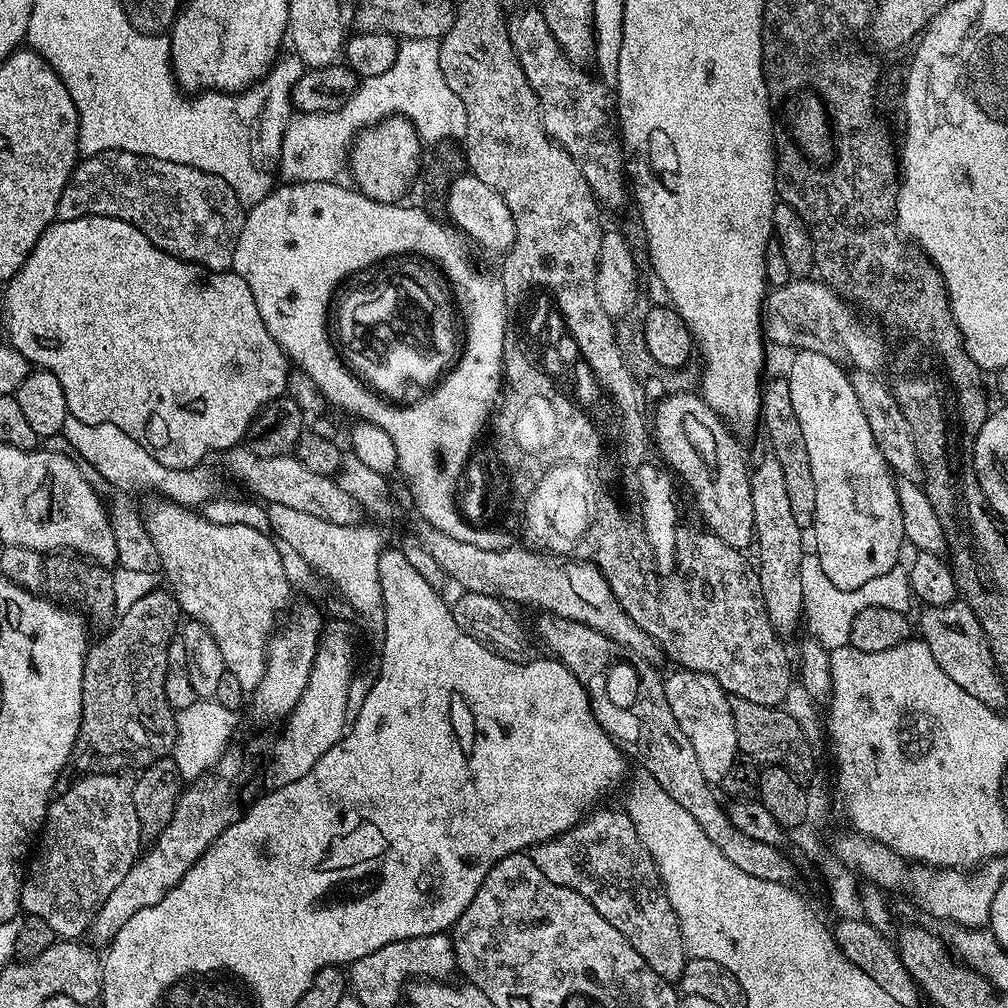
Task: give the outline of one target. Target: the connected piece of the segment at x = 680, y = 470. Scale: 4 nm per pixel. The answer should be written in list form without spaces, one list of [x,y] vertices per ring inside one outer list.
[[[695,391],[690,392],[674,392],[663,397],[664,401],[656,408],[656,417],[651,417],[650,420],[650,432],[654,437],[654,448],[660,451],[660,456],[673,468],[674,471],[680,475],[680,480],[686,487],[692,491],[692,496],[696,499],[696,508],[700,511],[700,516],[705,520],[707,531],[717,535],[718,538],[722,538],[722,542],[726,542],[732,548],[738,548],[741,550],[747,549],[753,543],[756,534],[756,523],[754,522],[754,502],[750,498],[750,490],[752,489],[752,482],[750,479],[750,464],[749,461],[744,461],[744,448],[735,440],[737,437],[730,431],[729,425],[725,421],[721,420],[720,416],[710,405],[704,400],[703,396],[697,394]]]

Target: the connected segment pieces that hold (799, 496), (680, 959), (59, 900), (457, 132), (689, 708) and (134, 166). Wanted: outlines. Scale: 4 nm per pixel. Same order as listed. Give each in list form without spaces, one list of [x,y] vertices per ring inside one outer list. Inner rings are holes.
[[[787,379],[772,380],[763,385],[762,397],[760,400],[760,420],[762,428],[768,431],[768,440],[771,451],[775,452],[779,464],[782,466],[782,474],[786,481],[786,495],[790,498],[790,510],[794,514],[794,519],[798,522],[801,530],[811,529],[814,518],[814,501],[817,494],[814,491],[814,474],[810,474],[810,453],[806,450],[806,441],[802,439],[802,425],[798,423],[798,418],[794,415],[794,406],[790,402],[790,386]]]
[[[597,807],[589,811],[584,819],[577,822],[570,830],[566,830],[560,836],[555,836],[553,840],[547,840],[535,845],[531,849],[530,855],[534,866],[550,878],[550,882],[558,882],[586,898],[606,922],[610,922],[646,958],[650,970],[658,974],[663,980],[669,982],[679,981],[684,964],[689,960],[687,948],[684,947],[682,930],[674,910],[670,906],[670,898],[666,898],[664,885],[660,883],[660,875],[652,861],[652,855],[642,846],[638,834],[634,830],[634,822],[630,822],[627,812],[612,808]]]
[[[113,773],[90,774],[74,780],[66,794],[49,803],[47,818],[44,820],[34,855],[21,881],[21,909],[27,915],[42,918],[44,922],[49,923],[50,928],[61,939],[76,940],[83,937],[80,936],[83,933],[87,933],[93,915],[114,892],[115,887],[126,878],[126,874],[142,852],[140,844],[144,842],[144,837],[133,800],[135,781],[131,775],[128,777],[124,776],[128,774]]]
[[[403,39],[393,66],[383,74],[365,77],[355,90],[355,94],[338,110],[318,112],[296,112],[289,120],[283,134],[280,160],[277,164],[279,177],[285,183],[335,181],[347,165],[349,147],[357,133],[371,127],[388,116],[402,115],[415,126],[421,141],[440,142],[448,138],[465,139],[468,135],[468,119],[462,100],[448,85],[442,74],[440,43],[434,39]]]
[[[672,671],[676,672],[664,676],[666,702],[670,702],[670,710],[674,710],[674,718],[678,718],[682,734],[690,738],[690,746],[694,746],[694,754],[698,754],[698,766],[702,766],[702,774],[706,774],[708,783],[713,786],[723,785],[730,766],[734,766],[738,758],[738,734],[734,734],[730,697],[710,674]]]
[[[112,148],[109,152],[83,157],[72,169],[72,176],[62,190],[62,198],[58,198],[56,220],[73,220],[83,216],[118,218],[142,230],[155,248],[161,248],[171,256],[201,264],[211,272],[227,272],[234,262],[234,246],[238,246],[238,234],[242,234],[245,215],[245,205],[222,178],[194,166],[182,166],[178,162],[166,162],[162,158],[139,156]]]

